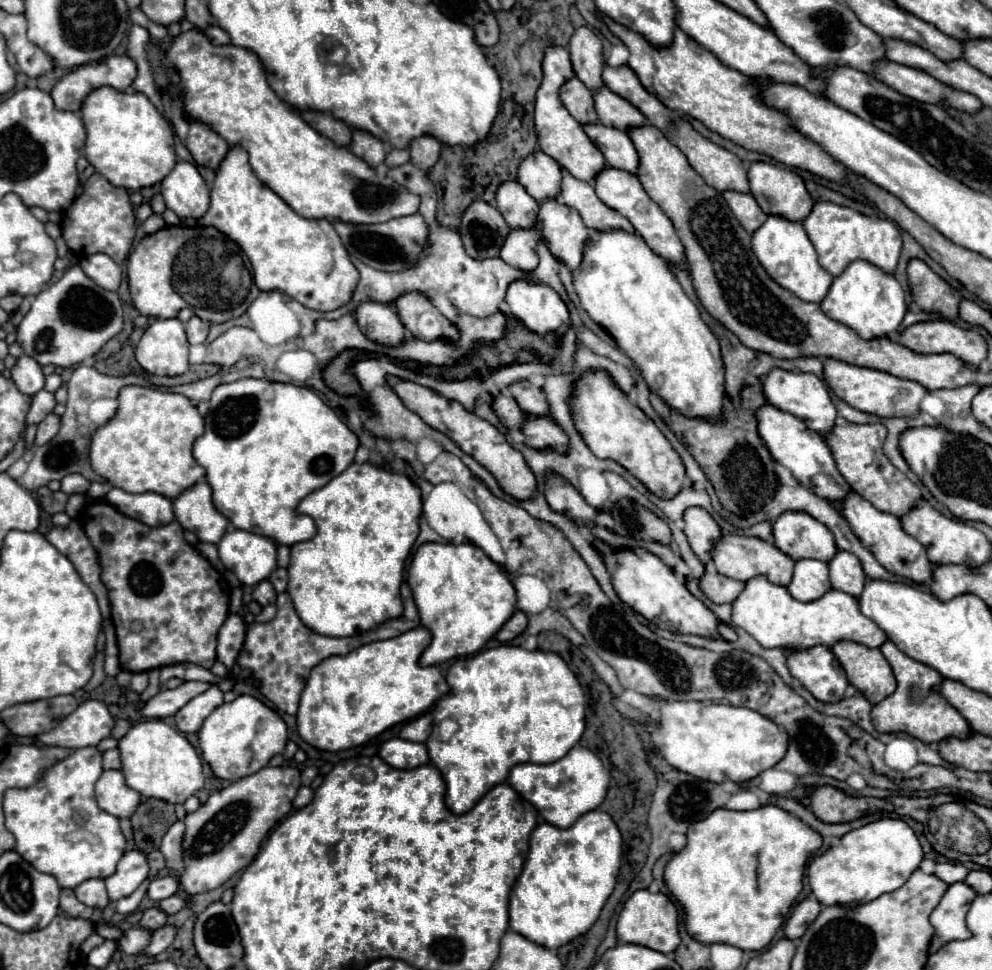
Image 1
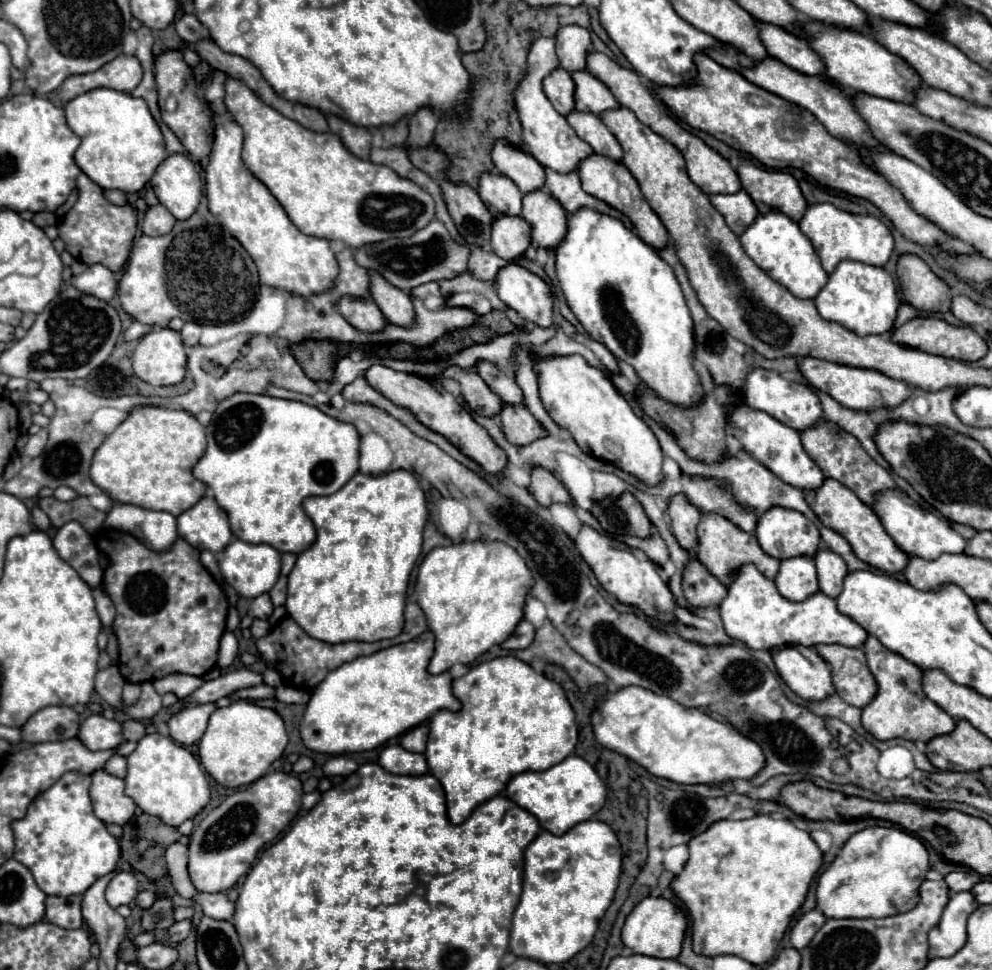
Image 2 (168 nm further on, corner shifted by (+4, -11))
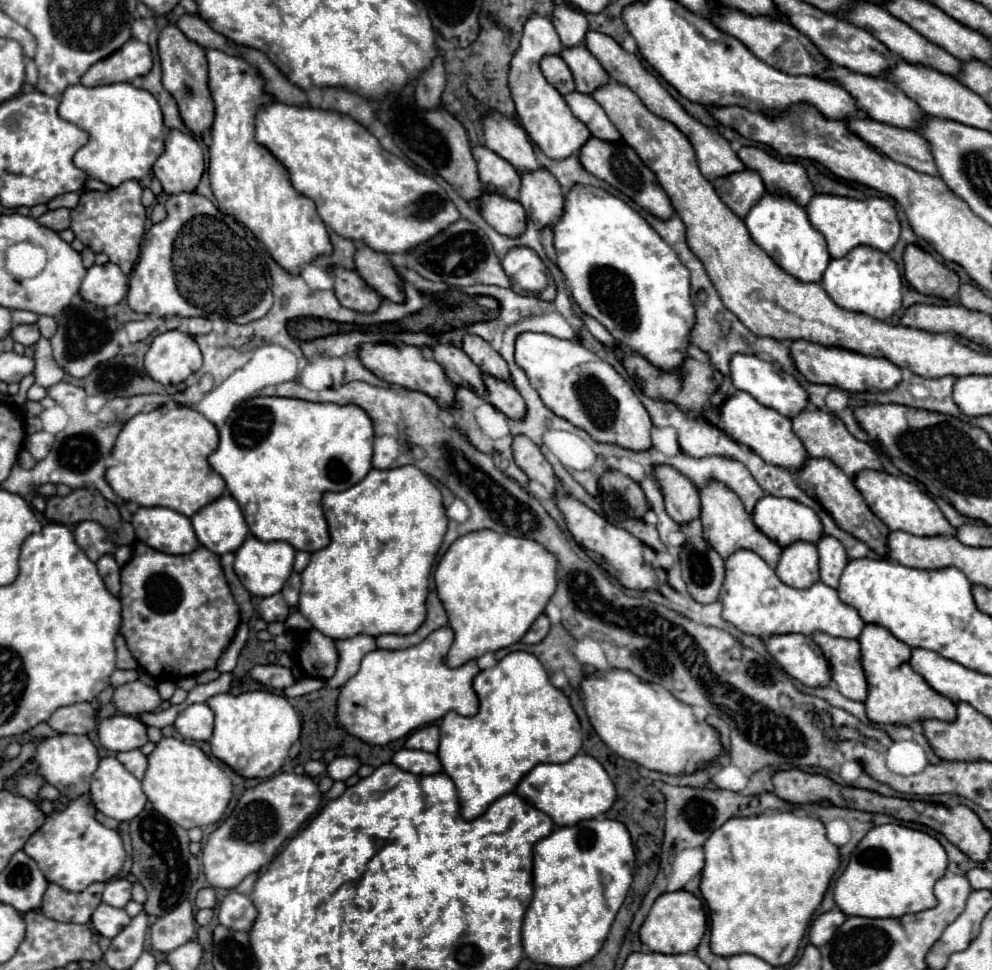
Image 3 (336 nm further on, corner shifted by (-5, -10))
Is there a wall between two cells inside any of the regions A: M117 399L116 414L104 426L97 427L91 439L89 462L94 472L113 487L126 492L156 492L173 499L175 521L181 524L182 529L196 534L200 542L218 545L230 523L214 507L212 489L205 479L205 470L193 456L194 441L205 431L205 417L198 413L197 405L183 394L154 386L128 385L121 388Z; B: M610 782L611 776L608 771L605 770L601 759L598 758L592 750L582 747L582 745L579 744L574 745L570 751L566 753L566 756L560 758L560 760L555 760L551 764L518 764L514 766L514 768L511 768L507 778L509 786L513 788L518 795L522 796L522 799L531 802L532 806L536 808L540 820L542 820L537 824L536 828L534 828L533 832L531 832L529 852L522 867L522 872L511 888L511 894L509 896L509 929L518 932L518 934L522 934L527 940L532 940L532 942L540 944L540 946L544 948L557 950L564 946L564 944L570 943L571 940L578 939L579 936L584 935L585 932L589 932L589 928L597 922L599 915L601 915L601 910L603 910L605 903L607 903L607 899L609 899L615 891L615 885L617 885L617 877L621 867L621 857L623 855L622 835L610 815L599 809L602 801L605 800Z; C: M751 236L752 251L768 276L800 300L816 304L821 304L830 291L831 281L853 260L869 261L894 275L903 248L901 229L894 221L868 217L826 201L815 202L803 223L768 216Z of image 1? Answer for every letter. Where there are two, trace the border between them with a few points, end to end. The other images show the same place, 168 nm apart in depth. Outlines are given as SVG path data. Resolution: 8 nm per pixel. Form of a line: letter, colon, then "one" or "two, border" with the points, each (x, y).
A: two, border (204, 479), (200, 478), (173, 499)
B: two, border (598, 809), (580, 815), (565, 828), (542, 821)
C: two, border (803, 223), (803, 229), (816, 252), (817, 261), (835, 276)

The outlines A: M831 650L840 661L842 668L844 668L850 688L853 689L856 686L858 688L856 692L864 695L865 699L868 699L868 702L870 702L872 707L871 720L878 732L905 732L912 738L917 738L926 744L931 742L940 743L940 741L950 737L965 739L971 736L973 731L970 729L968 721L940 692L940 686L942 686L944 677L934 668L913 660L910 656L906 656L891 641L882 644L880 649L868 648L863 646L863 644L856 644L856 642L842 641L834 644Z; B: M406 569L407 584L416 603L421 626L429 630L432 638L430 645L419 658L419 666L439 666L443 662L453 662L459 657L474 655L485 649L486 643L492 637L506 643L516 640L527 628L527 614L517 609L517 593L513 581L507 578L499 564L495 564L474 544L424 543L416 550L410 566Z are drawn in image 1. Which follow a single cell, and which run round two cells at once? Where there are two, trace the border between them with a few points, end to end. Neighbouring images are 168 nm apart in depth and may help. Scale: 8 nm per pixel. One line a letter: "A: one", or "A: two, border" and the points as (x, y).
A: two, border (879, 649), (893, 671), (897, 686), (892, 693), (872, 707)
B: two, border (516, 608), (497, 630), (495, 636)

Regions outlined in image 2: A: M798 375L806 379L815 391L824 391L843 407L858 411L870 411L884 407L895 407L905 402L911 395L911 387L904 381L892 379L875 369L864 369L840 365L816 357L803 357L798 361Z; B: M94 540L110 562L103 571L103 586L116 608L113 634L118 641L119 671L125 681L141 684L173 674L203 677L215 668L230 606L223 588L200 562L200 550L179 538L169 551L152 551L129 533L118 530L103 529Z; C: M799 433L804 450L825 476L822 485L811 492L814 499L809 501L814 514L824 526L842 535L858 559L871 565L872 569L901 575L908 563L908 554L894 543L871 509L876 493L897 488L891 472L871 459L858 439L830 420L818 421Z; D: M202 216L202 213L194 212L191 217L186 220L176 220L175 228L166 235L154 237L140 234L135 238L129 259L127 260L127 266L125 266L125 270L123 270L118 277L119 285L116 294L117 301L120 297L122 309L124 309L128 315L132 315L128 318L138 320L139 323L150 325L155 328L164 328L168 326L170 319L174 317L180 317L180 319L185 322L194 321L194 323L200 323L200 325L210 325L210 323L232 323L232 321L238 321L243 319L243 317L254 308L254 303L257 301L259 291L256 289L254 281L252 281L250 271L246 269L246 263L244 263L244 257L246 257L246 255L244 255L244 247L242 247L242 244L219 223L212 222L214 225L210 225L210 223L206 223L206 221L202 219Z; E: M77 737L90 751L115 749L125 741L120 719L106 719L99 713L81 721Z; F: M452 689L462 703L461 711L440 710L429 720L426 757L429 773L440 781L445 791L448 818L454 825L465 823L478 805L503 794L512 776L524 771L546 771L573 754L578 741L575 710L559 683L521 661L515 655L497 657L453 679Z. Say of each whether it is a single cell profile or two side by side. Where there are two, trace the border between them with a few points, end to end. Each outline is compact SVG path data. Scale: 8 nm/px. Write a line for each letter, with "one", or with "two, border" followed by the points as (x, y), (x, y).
A: one
B: one
C: two, border (825, 478), (835, 478), (870, 506)
D: one
E: one
F: one

